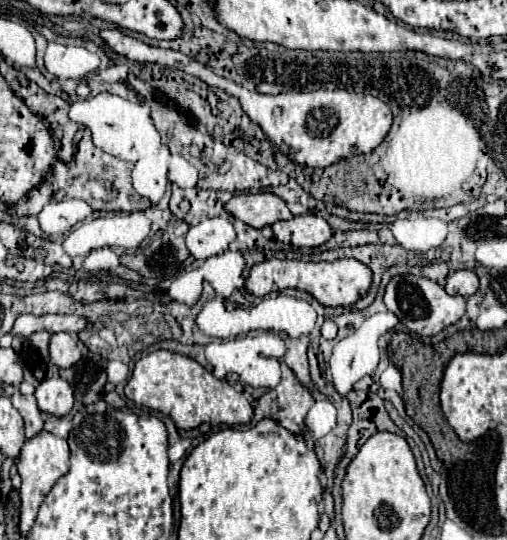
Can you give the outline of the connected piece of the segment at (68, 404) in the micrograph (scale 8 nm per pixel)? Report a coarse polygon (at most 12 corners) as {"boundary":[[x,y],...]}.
{"boundary":[[54,376],[36,388],[42,412],[64,416],[72,410],[74,390]]}

